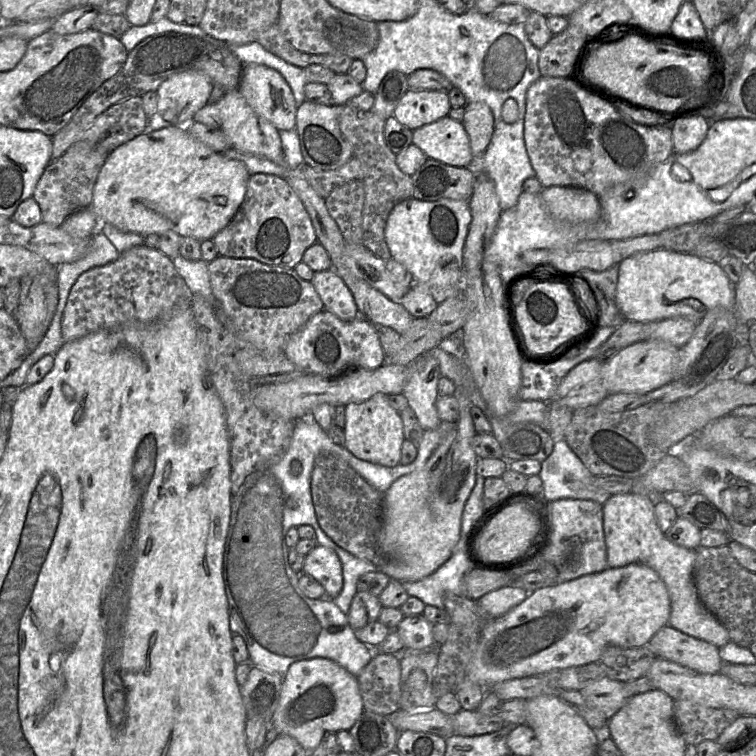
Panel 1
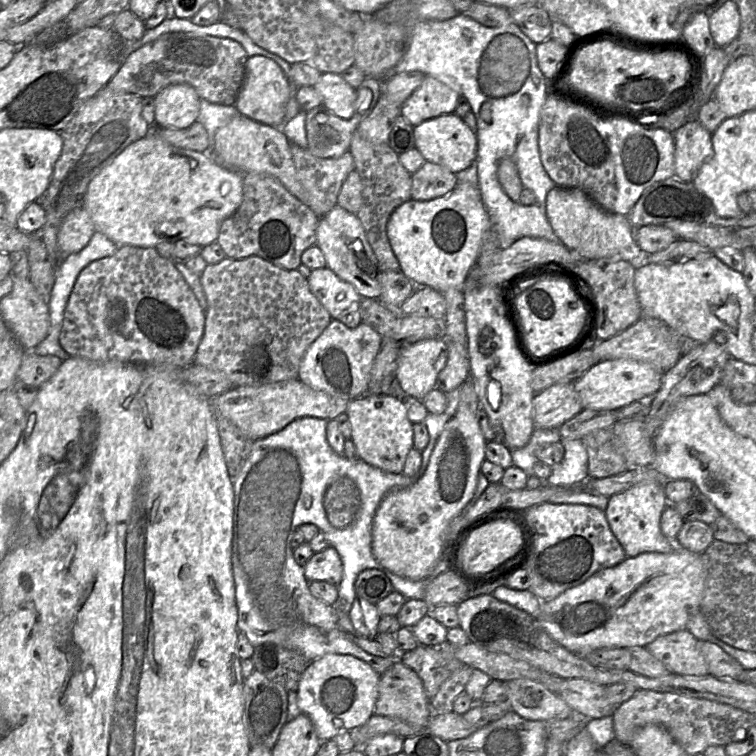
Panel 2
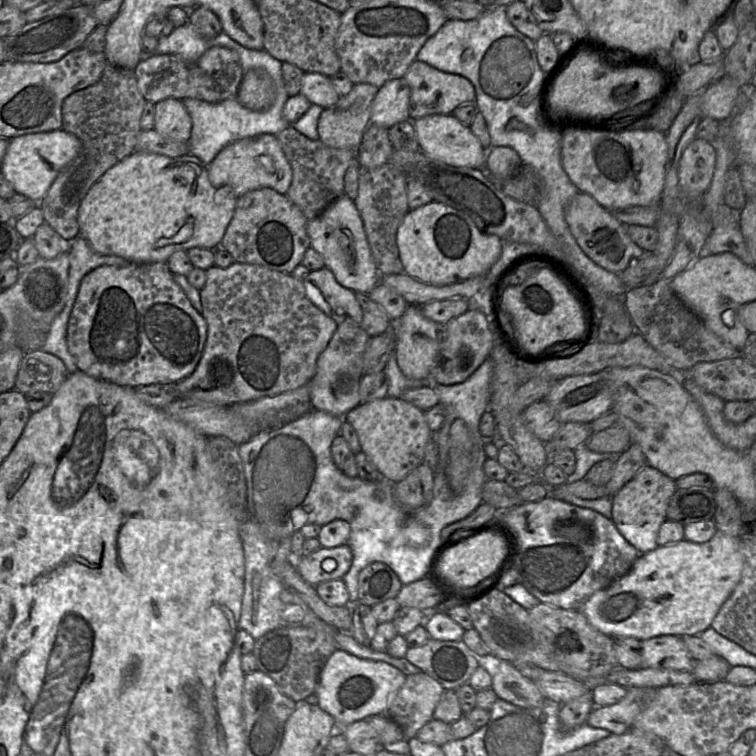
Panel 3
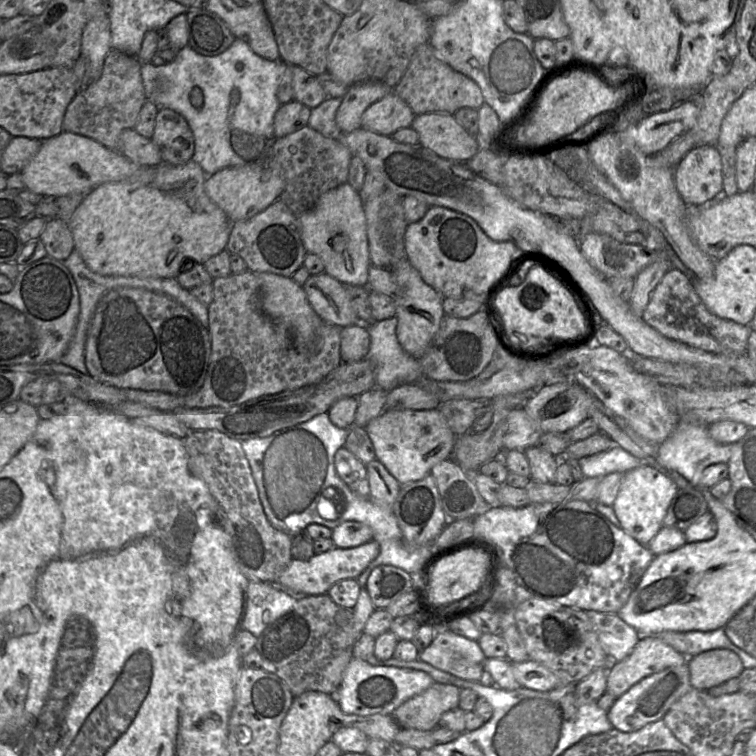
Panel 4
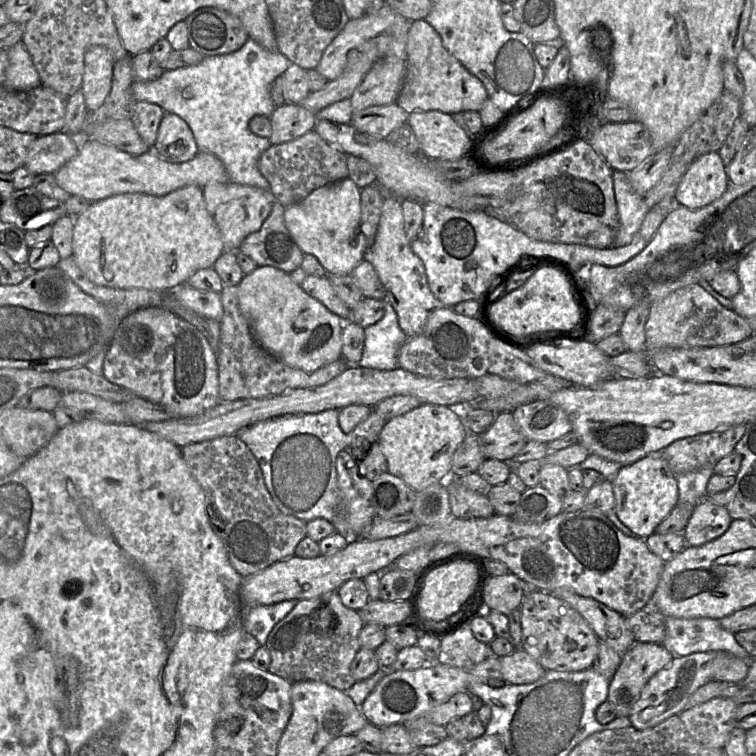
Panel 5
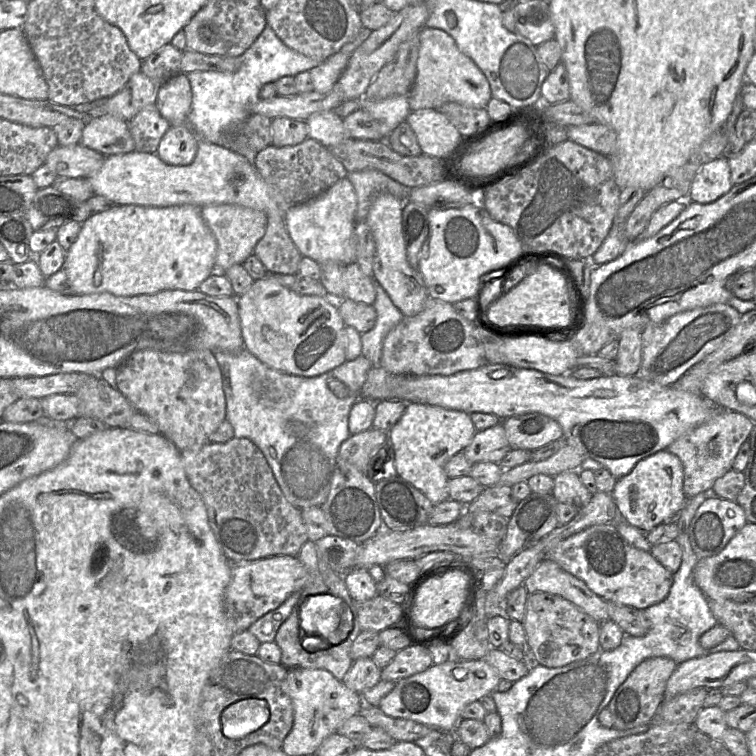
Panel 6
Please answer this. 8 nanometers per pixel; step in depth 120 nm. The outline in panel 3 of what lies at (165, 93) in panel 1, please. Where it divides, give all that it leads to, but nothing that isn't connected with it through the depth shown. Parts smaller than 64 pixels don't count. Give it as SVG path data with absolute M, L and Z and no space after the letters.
M167 98L155 103L154 129L174 141L188 142L192 132L192 119L182 100Z

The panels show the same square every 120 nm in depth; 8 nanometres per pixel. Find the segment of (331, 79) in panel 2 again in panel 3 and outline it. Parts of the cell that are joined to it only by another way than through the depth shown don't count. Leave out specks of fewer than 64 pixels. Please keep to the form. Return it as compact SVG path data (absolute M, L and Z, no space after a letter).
M313 72L304 73L300 94L305 96L312 104L323 108L333 106L340 99L330 77Z

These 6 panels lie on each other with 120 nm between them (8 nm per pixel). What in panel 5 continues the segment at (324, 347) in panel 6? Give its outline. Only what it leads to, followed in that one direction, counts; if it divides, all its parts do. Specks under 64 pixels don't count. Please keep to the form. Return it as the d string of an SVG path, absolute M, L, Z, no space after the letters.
M258 266L253 272L244 275L237 287L239 308L249 323L252 336L272 356L289 367L305 372L313 372L342 357L341 333L344 321L308 295L287 272L273 266Z

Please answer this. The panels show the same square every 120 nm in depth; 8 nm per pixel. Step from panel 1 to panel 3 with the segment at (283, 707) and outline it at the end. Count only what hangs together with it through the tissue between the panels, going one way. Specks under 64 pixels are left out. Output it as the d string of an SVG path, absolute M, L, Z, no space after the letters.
M336 650L325 663L315 688L316 704L336 722L336 729L369 716L385 714L393 695L406 680L406 675L394 666L380 661L358 658Z

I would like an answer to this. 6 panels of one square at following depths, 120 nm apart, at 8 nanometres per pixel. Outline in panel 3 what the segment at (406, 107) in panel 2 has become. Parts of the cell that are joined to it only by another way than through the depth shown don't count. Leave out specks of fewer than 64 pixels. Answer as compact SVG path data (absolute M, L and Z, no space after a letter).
M417 59L412 62L404 78L411 89L410 120L433 114L452 114L458 106L474 102L476 98L474 85L464 76L444 72Z

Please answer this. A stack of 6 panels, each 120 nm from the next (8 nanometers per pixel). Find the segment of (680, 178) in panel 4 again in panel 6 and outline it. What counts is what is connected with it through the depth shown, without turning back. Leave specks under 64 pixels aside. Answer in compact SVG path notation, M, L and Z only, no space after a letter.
M725 155L704 164L692 180L688 198L697 203L712 203L733 187L729 160Z

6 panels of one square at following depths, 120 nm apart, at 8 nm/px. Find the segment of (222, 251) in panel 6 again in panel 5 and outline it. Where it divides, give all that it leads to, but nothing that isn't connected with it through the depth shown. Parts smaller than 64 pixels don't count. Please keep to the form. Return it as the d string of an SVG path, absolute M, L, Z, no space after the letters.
M233 181L208 184L203 187L204 201L220 232L224 252L238 251L242 241L258 231L268 217L274 202L271 191Z

